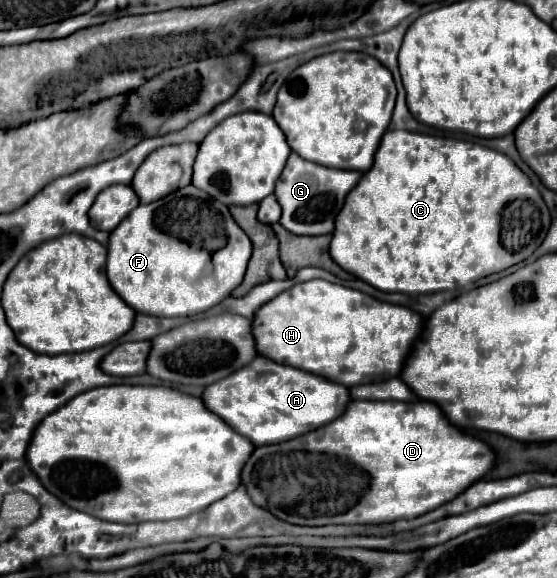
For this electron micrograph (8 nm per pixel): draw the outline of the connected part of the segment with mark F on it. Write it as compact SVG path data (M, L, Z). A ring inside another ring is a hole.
M187 185L185 189L179 189L163 197L161 201L139 205L137 209L133 209L133 213L129 213L129 217L125 217L125 221L121 221L121 225L111 231L107 251L109 283L129 307L133 307L137 313L155 317L191 317L221 303L243 281L247 261L251 257L251 241L245 231L235 223L227 205L217 201L213 205L213 199L205 191L197 189L195 185Z

